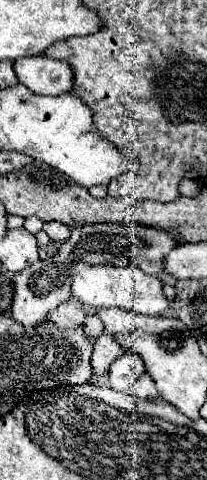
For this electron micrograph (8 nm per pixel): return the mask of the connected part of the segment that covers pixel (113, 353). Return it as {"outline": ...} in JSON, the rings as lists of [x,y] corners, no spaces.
{"outline":[[[101,334],[95,340],[95,348],[93,348],[93,356],[91,356],[91,366],[93,366],[94,375],[90,382],[97,384],[97,378],[107,372],[107,368],[111,366],[111,362],[115,358],[119,358],[123,354],[121,346],[117,346],[117,342],[113,342],[113,338],[109,338],[107,334]]]}

